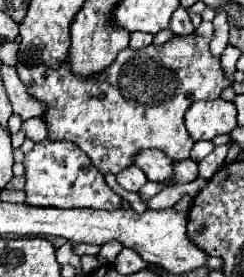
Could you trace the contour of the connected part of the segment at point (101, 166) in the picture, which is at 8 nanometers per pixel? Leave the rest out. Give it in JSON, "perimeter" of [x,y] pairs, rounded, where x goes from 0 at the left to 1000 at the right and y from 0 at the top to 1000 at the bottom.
{"perimeter":[[[828,79],[795,123],[713,130],[664,166],[607,166],[484,195],[410,282],[311,289],[279,224],[238,253],[180,238],[66,238],[115,332],[189,383],[172,433],[197,455],[197,505],[287,505],[320,520],[418,628],[484,628],[541,592],[541,563],[582,534],[648,534],[705,578],[754,578],[795,527],[762,477],[754,412],[803,361],[893,354],[934,289],[902,217],[852,181],[877,130],[869,79]]]}

